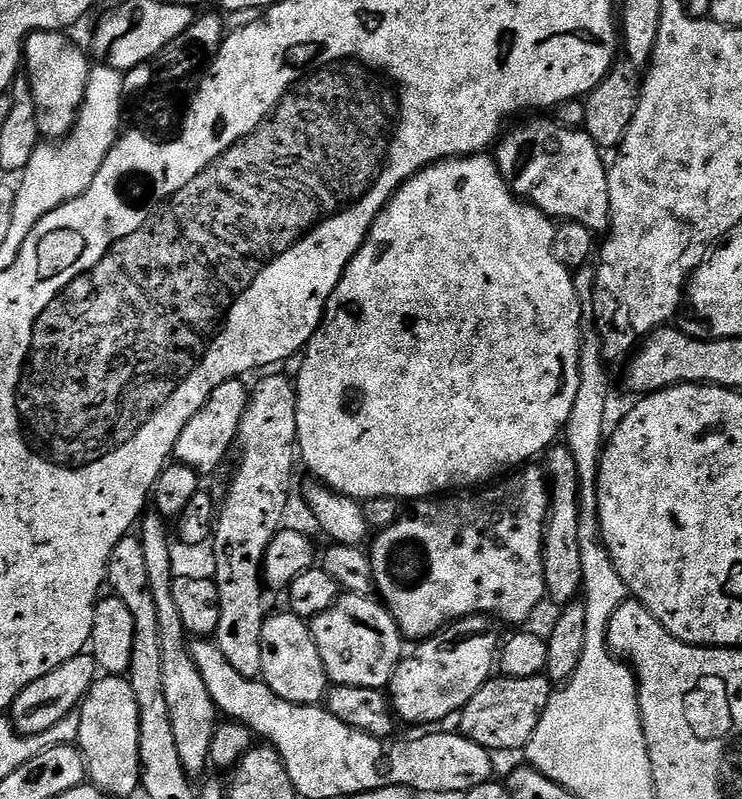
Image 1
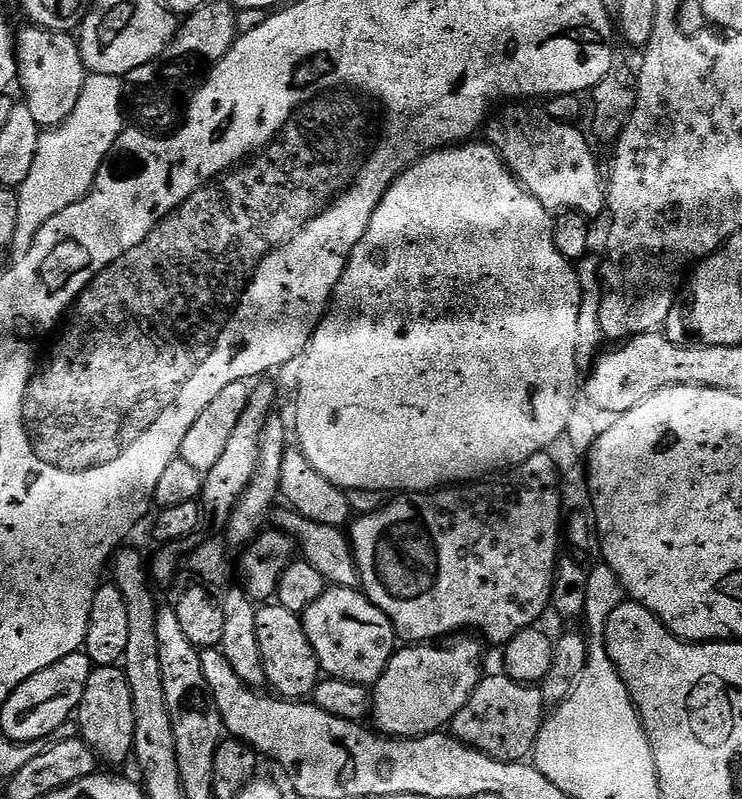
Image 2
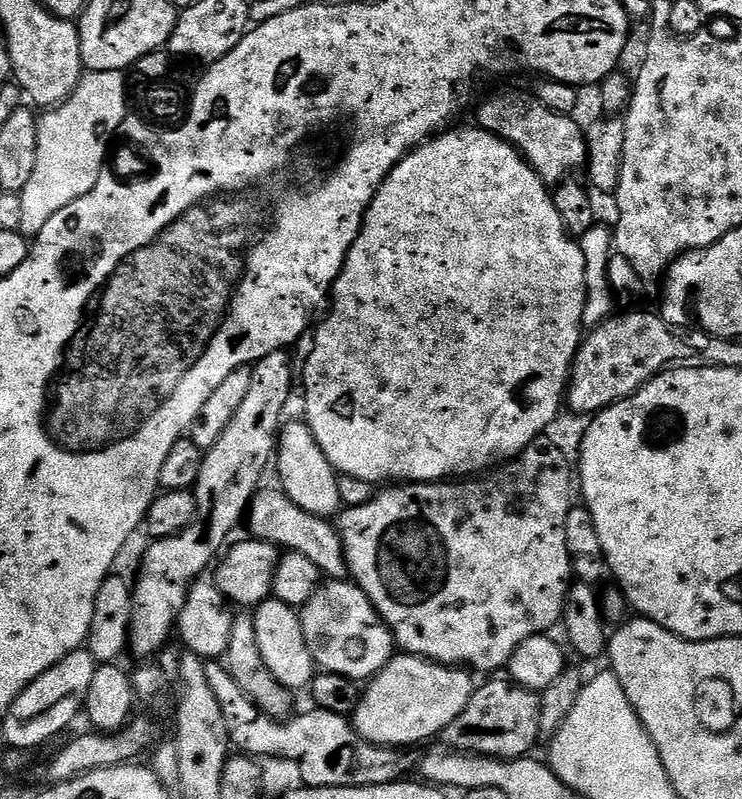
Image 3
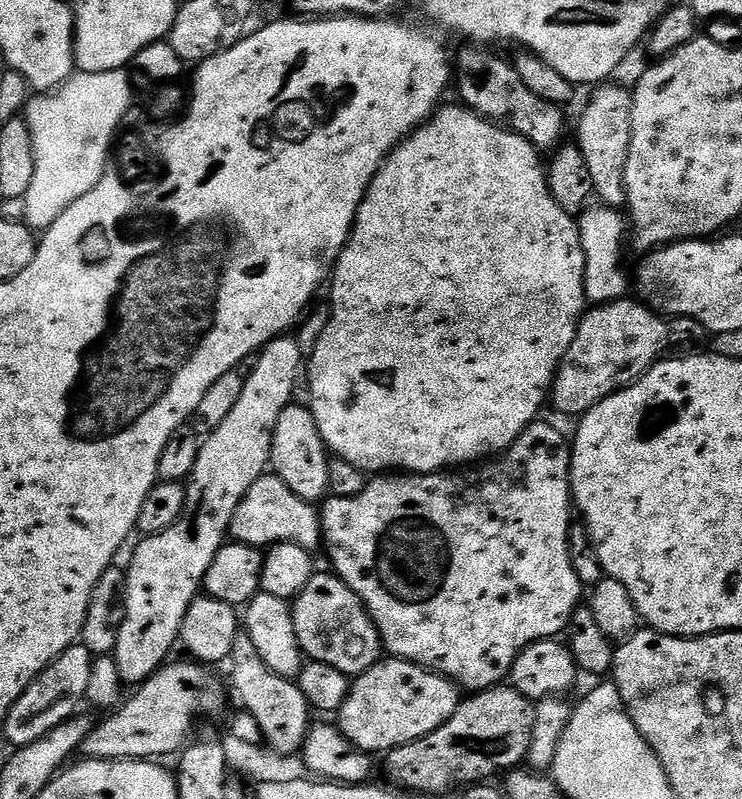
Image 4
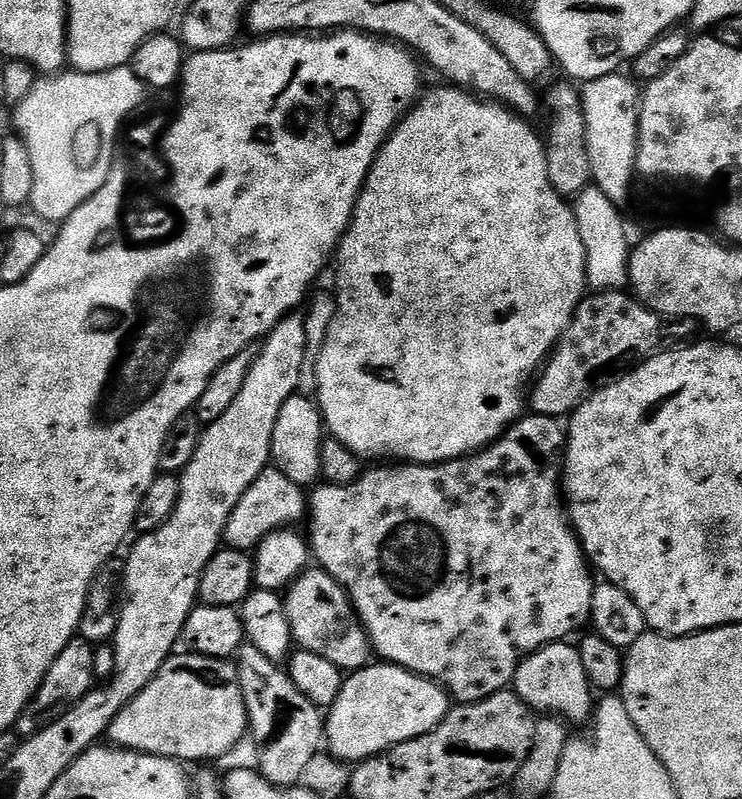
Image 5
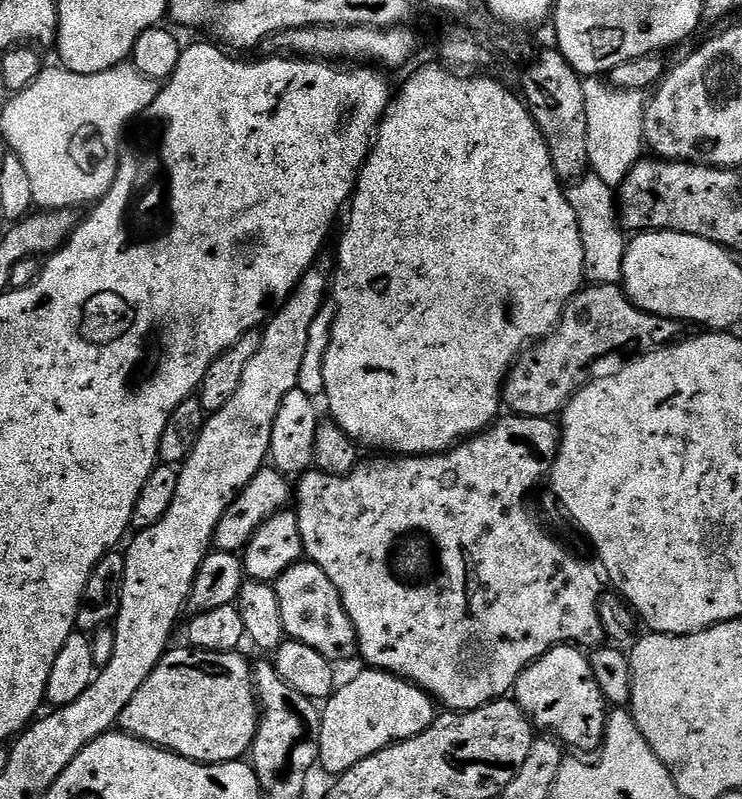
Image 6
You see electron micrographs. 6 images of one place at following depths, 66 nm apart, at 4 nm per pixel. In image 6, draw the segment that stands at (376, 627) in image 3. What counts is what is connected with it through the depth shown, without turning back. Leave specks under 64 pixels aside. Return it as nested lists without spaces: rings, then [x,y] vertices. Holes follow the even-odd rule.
[[[301,562],[290,566],[290,570],[283,572],[274,582],[274,587],[287,639],[306,642],[306,646],[314,646],[318,654],[333,662],[357,655],[356,631],[342,606],[342,598],[317,564]]]

